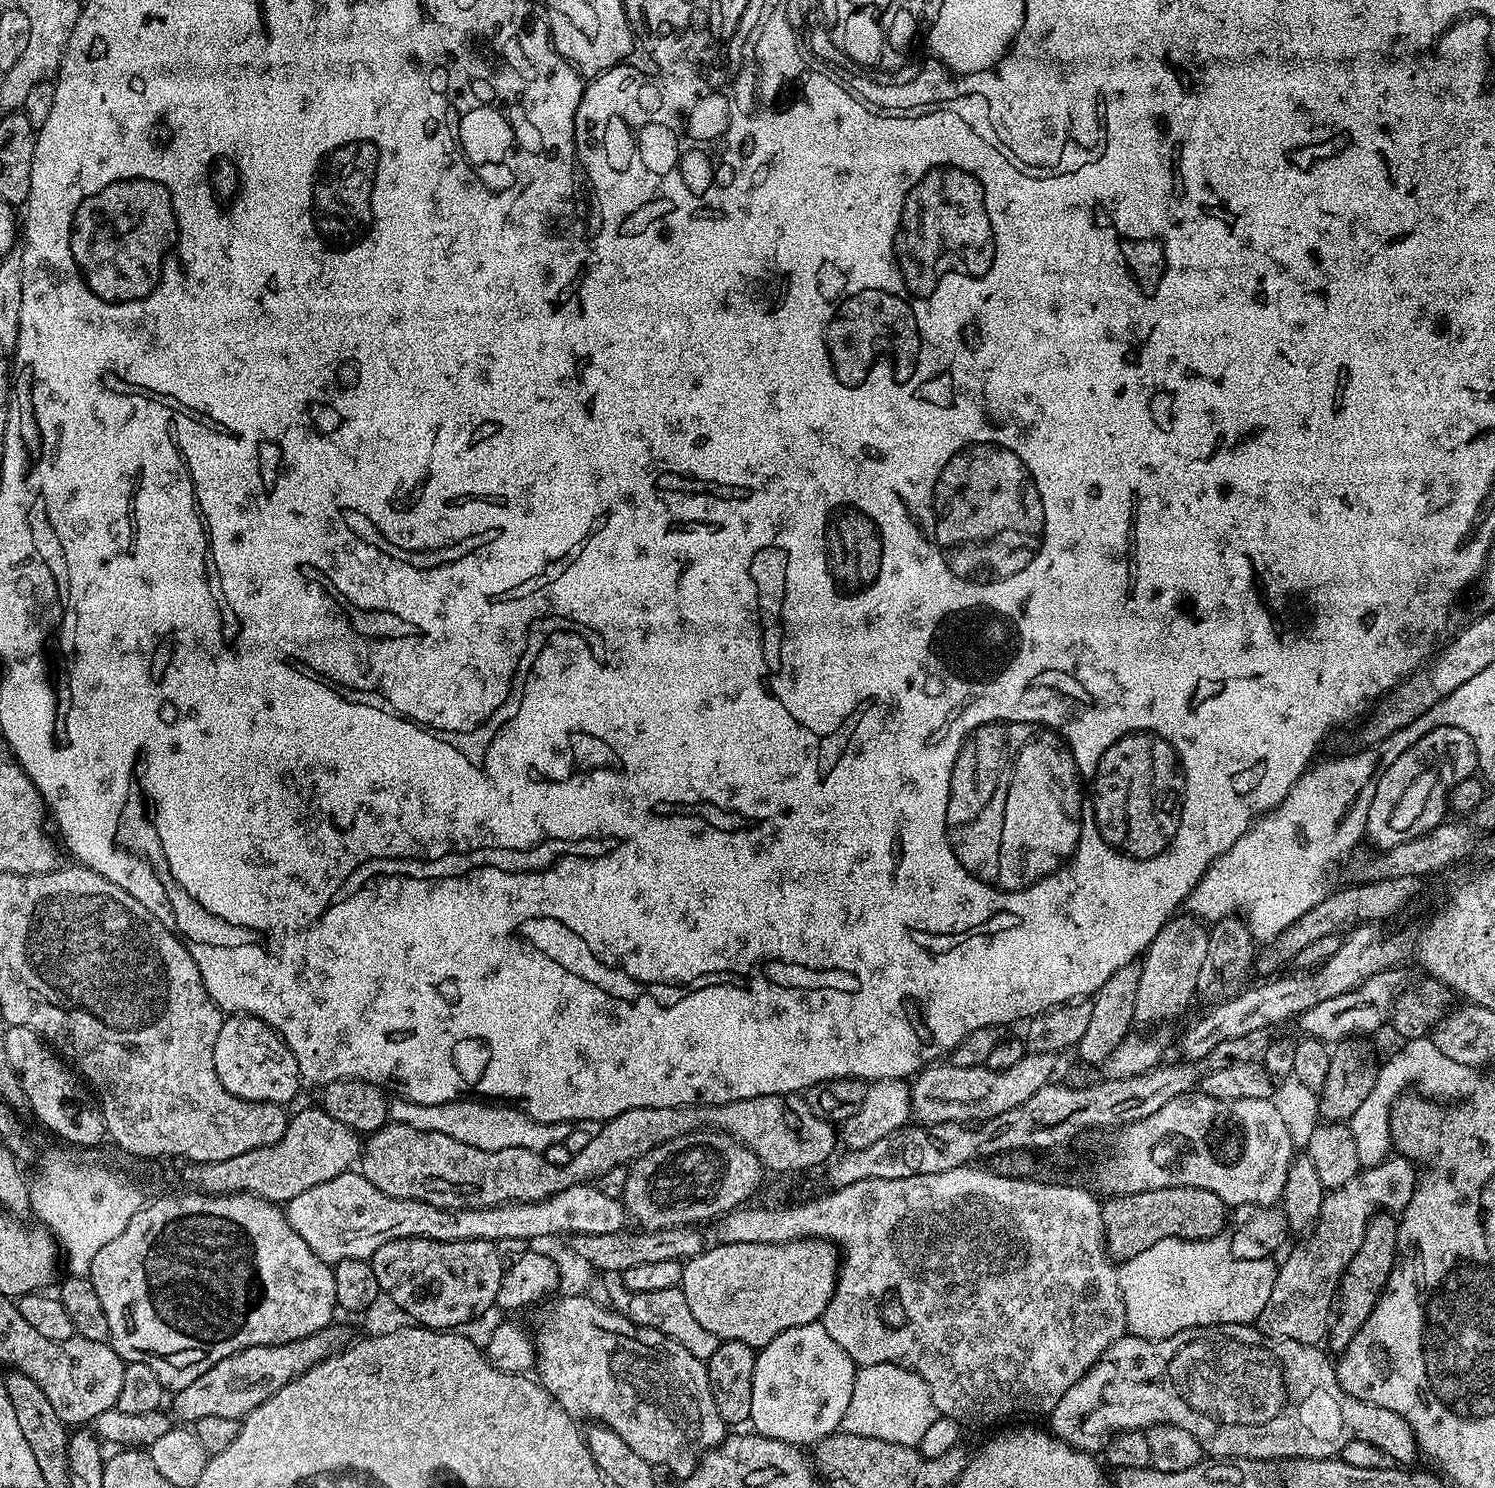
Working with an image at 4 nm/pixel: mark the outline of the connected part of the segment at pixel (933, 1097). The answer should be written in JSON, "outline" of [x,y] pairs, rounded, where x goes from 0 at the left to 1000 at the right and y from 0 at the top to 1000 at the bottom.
{"outline":[[[703,707],[686,708],[678,716],[673,719],[665,719],[660,716],[637,717],[634,714],[627,714],[618,718],[609,726],[610,748],[618,757],[630,754],[641,754],[649,756],[651,754],[664,753],[678,743],[684,743],[697,730],[704,725],[704,720],[706,718],[707,710]]]}

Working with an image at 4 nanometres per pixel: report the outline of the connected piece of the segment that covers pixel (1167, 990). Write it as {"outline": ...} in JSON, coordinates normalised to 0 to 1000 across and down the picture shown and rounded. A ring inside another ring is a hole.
{"outline":[[[787,614],[775,625],[763,648],[763,657],[758,683],[761,689],[784,685],[799,672],[801,652],[804,652],[808,638],[808,627],[809,624],[797,614]]]}

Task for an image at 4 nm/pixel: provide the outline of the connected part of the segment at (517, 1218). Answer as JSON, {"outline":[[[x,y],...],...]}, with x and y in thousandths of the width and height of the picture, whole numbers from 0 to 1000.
{"outline":[[[240,786],[229,788],[226,792],[221,792],[221,794],[213,794],[213,797],[202,800],[199,805],[191,807],[191,817],[199,832],[202,832],[213,845],[223,851],[229,847],[248,847],[253,837],[258,837],[258,835],[266,832],[285,832],[293,835],[349,832],[356,835],[358,831],[411,829],[418,825],[419,821],[417,808],[411,804],[403,802],[398,795],[381,797],[381,800],[376,800],[365,806],[351,809],[294,812],[285,808],[256,802],[256,800]]]}

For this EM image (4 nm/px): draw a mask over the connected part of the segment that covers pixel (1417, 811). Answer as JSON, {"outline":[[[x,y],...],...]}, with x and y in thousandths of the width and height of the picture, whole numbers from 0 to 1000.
{"outline":[[[975,489],[957,491],[957,493],[948,496],[948,499],[924,520],[922,531],[919,531],[919,539],[916,539],[914,564],[918,564],[921,571],[928,571],[941,565],[955,562],[957,558],[967,553],[969,535],[987,519],[985,519],[987,516],[988,518],[989,509],[983,493]]]}

